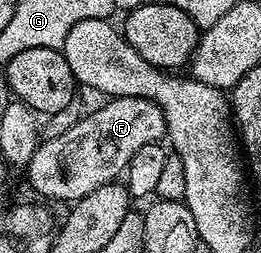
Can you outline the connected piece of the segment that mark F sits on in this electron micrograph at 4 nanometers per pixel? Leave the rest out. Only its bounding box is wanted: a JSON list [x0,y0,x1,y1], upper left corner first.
[25,95,166,201]

